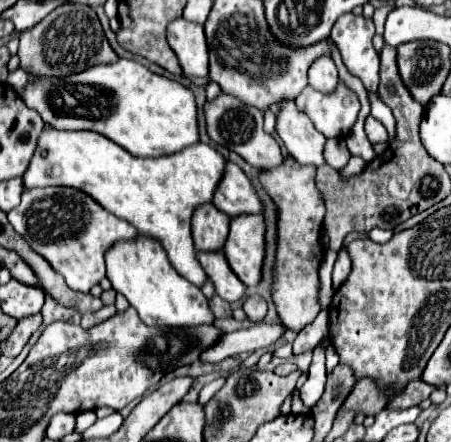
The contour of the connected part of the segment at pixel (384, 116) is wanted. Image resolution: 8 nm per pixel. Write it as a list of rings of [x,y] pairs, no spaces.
[[[367,92],[367,94],[369,94],[369,104],[371,104],[371,116],[385,124],[389,132],[389,140],[391,140],[391,136],[395,136],[395,118],[391,114],[391,108],[387,108],[387,104],[377,96],[377,92]]]

